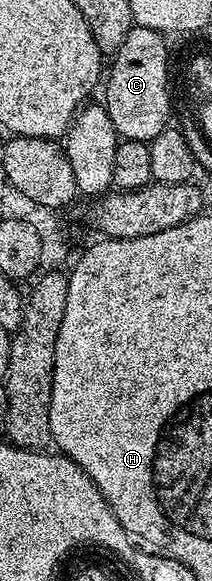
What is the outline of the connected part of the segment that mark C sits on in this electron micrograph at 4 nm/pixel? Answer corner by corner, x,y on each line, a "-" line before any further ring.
135,25
130,29
130,33
126,33
126,41
122,41
122,49
118,49
115,55
111,56
112,68
109,71
107,68
106,71
102,106
108,110
110,121
121,140
129,139
149,144
154,137
158,137
158,133
162,133
165,127
169,126
168,114
172,111
172,91
168,88
168,57
170,57
170,50
164,43
161,32

